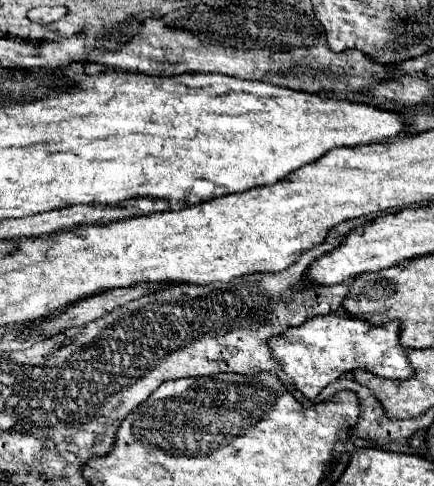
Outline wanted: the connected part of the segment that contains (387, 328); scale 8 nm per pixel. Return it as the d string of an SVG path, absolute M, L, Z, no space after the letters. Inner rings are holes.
M329 313L323 317L313 317L301 327L289 329L283 337L273 337L269 347L283 371L293 377L297 389L313 401L331 381L355 369L371 371L373 375L397 381L413 377L415 369L409 363L407 349L399 343L399 333L401 321L369 325L359 317Z

